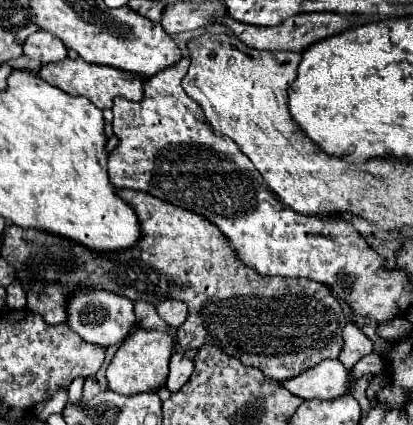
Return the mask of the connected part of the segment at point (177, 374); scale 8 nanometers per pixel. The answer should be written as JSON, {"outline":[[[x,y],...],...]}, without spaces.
{"outline":[[[178,349],[170,359],[170,375],[168,375],[168,381],[166,381],[166,389],[172,391],[172,393],[180,391],[186,385],[186,381],[190,379],[192,371],[194,371],[192,359],[188,359],[186,353]]]}

